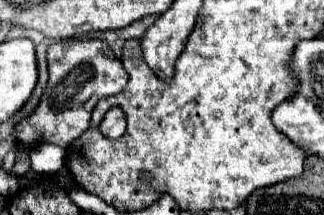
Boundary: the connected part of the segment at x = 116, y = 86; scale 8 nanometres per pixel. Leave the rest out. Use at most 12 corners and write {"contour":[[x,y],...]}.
{"contour":[[61,40],[17,140],[67,148],[127,72],[107,42]]}

